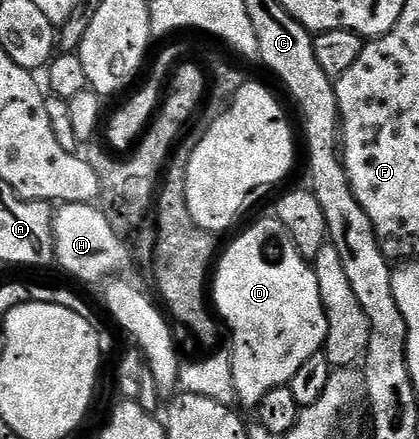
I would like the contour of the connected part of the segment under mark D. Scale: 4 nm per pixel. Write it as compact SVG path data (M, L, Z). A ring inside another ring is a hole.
M274 219L249 226L224 253L222 250L213 273L213 305L225 325L227 320L231 328L229 352L233 387L238 404L243 404L247 409L258 407L269 391L290 385L301 363L305 363L309 355L320 352L327 342L327 312L321 303L321 287L317 287L317 275L312 262L297 251L290 237L281 236L281 226ZM278 237L281 239L275 246L267 245Z

